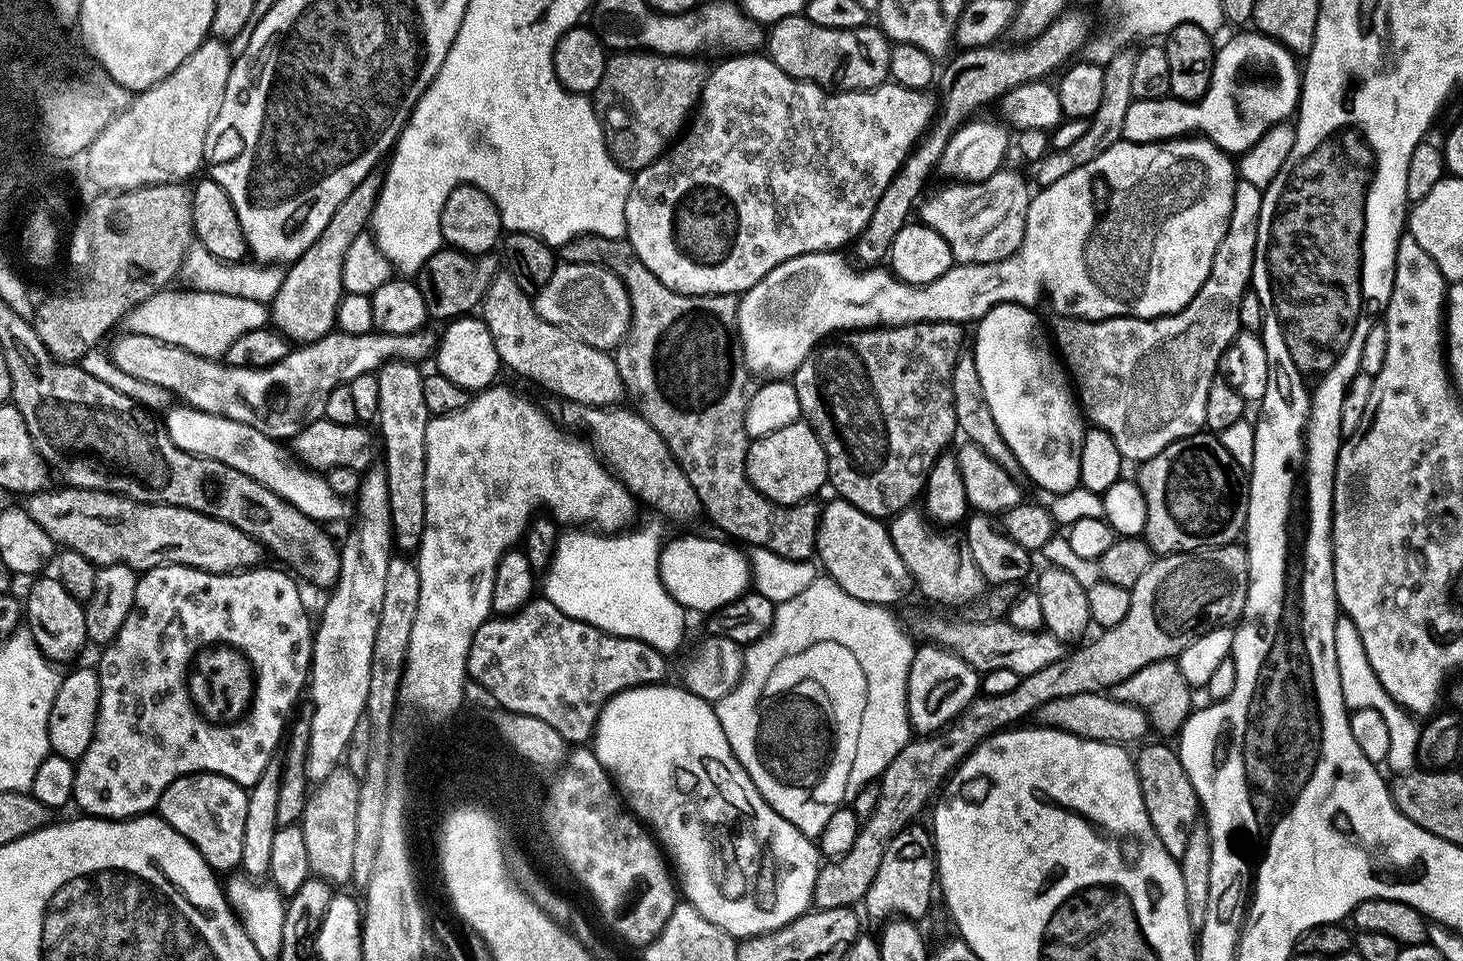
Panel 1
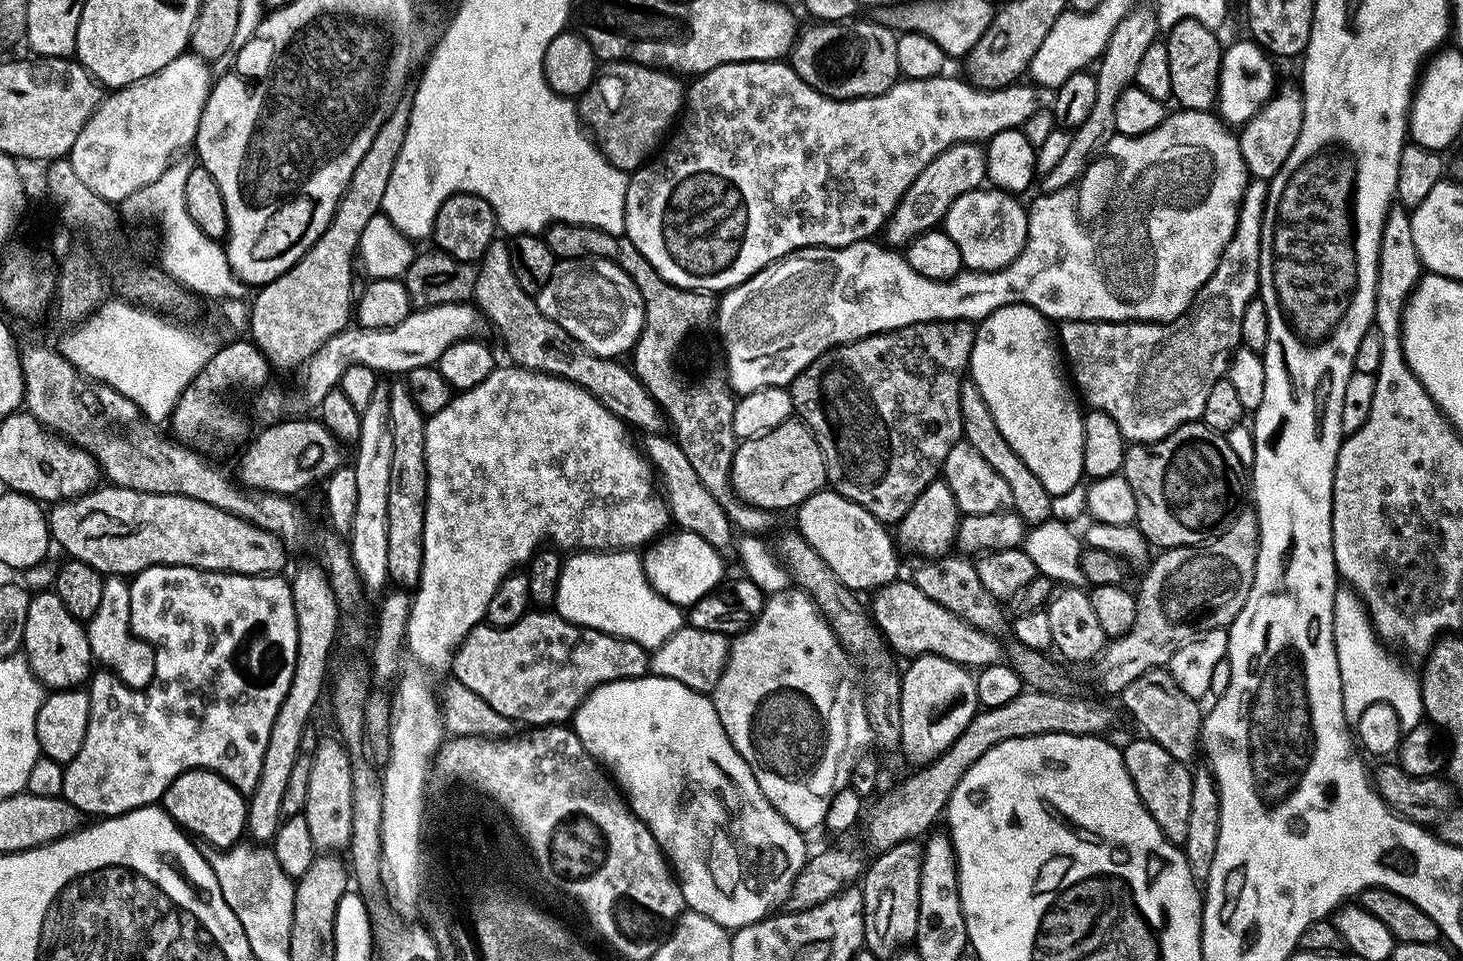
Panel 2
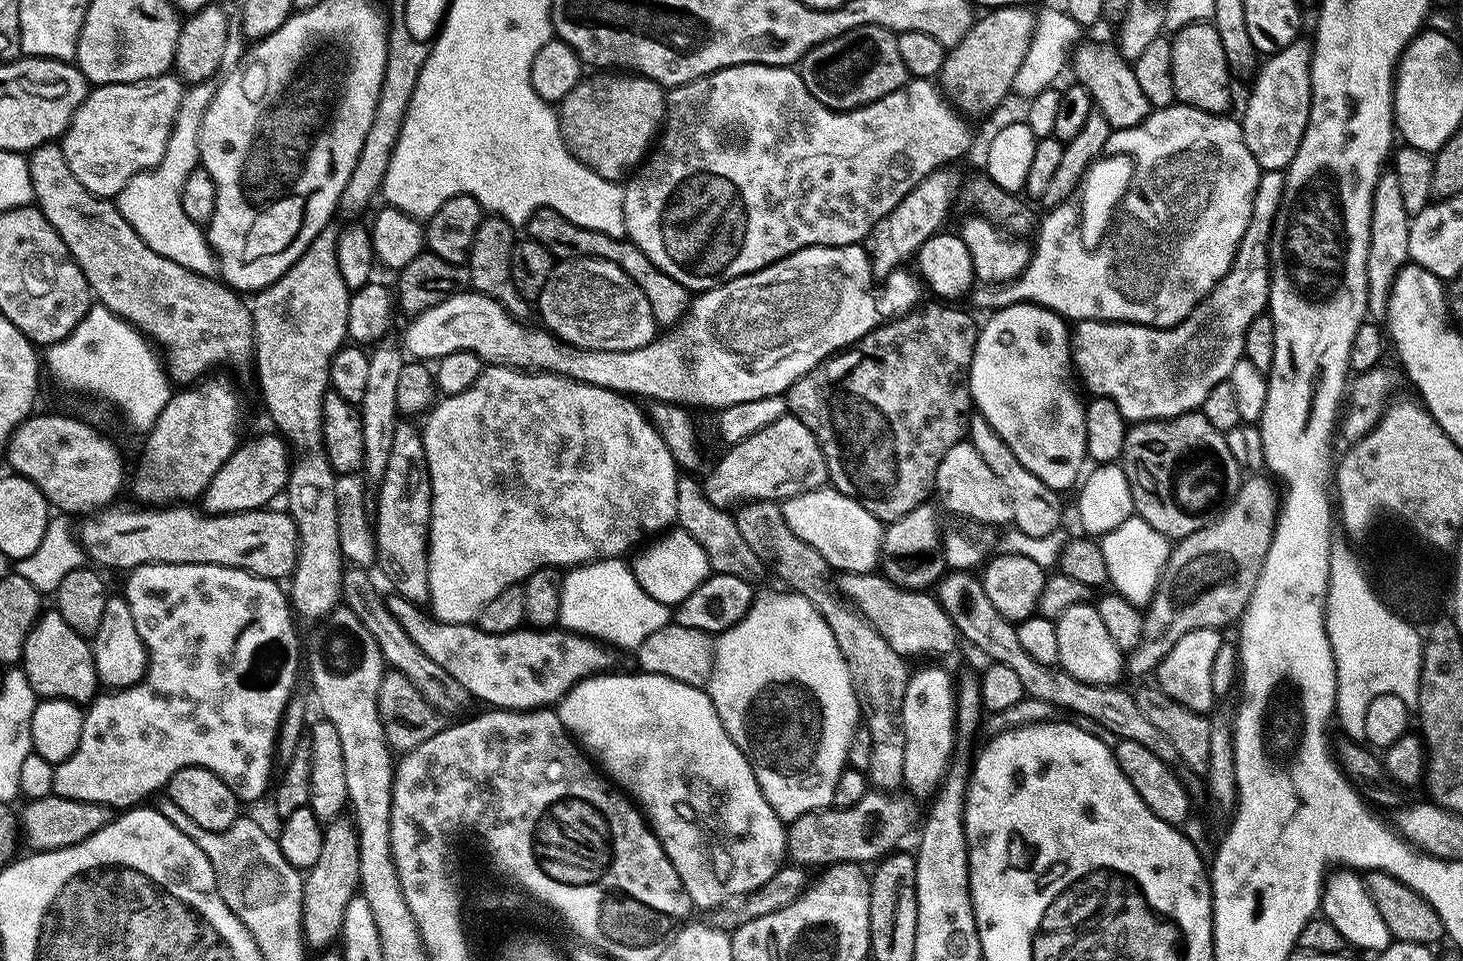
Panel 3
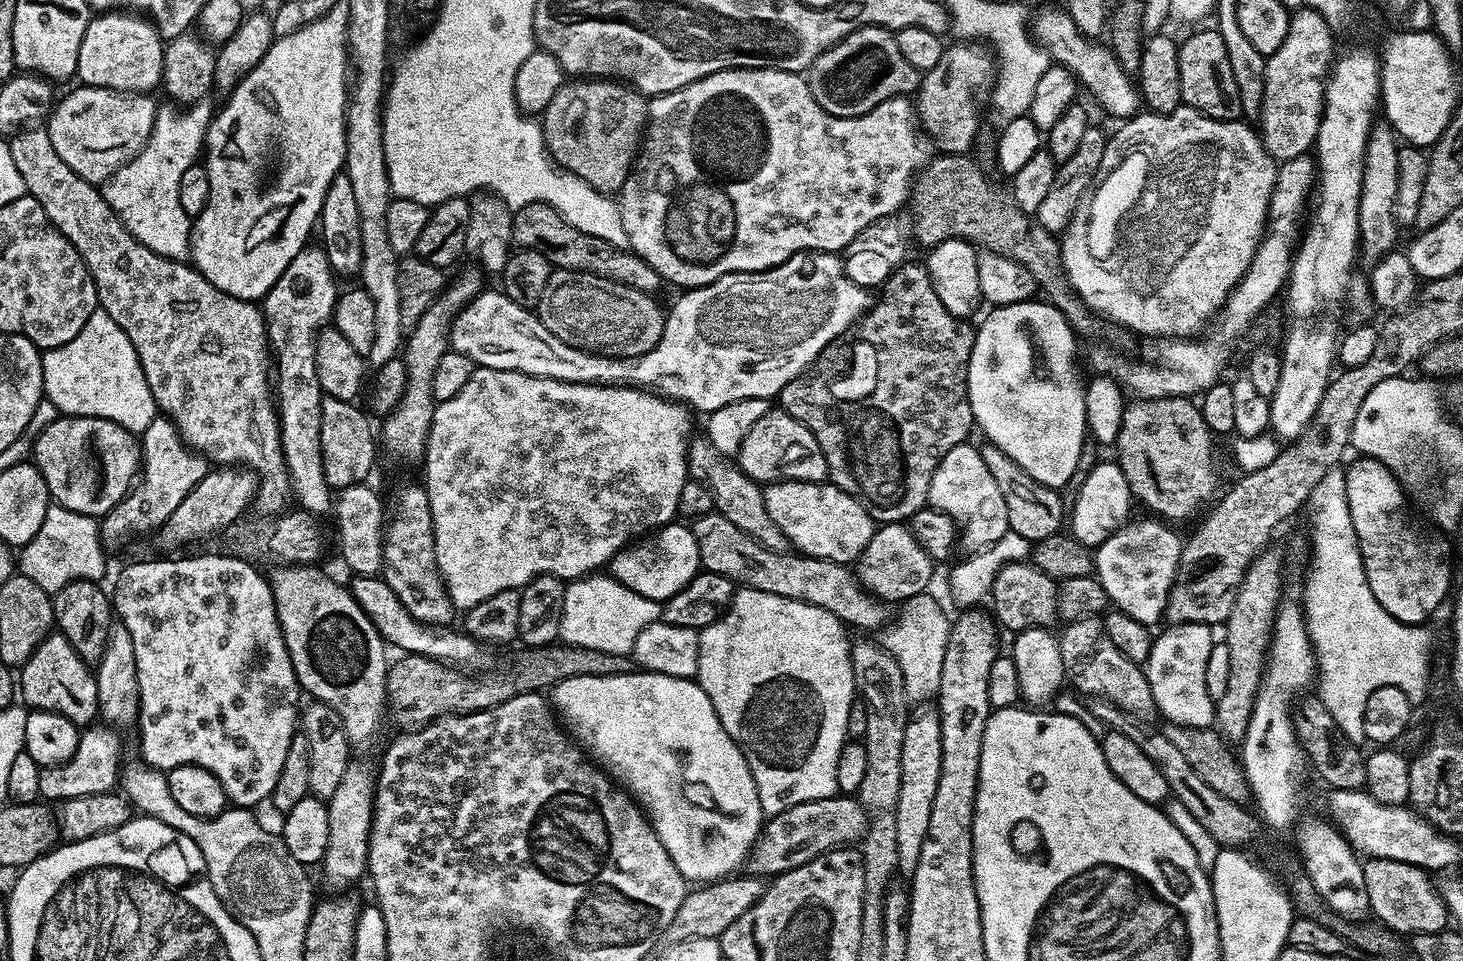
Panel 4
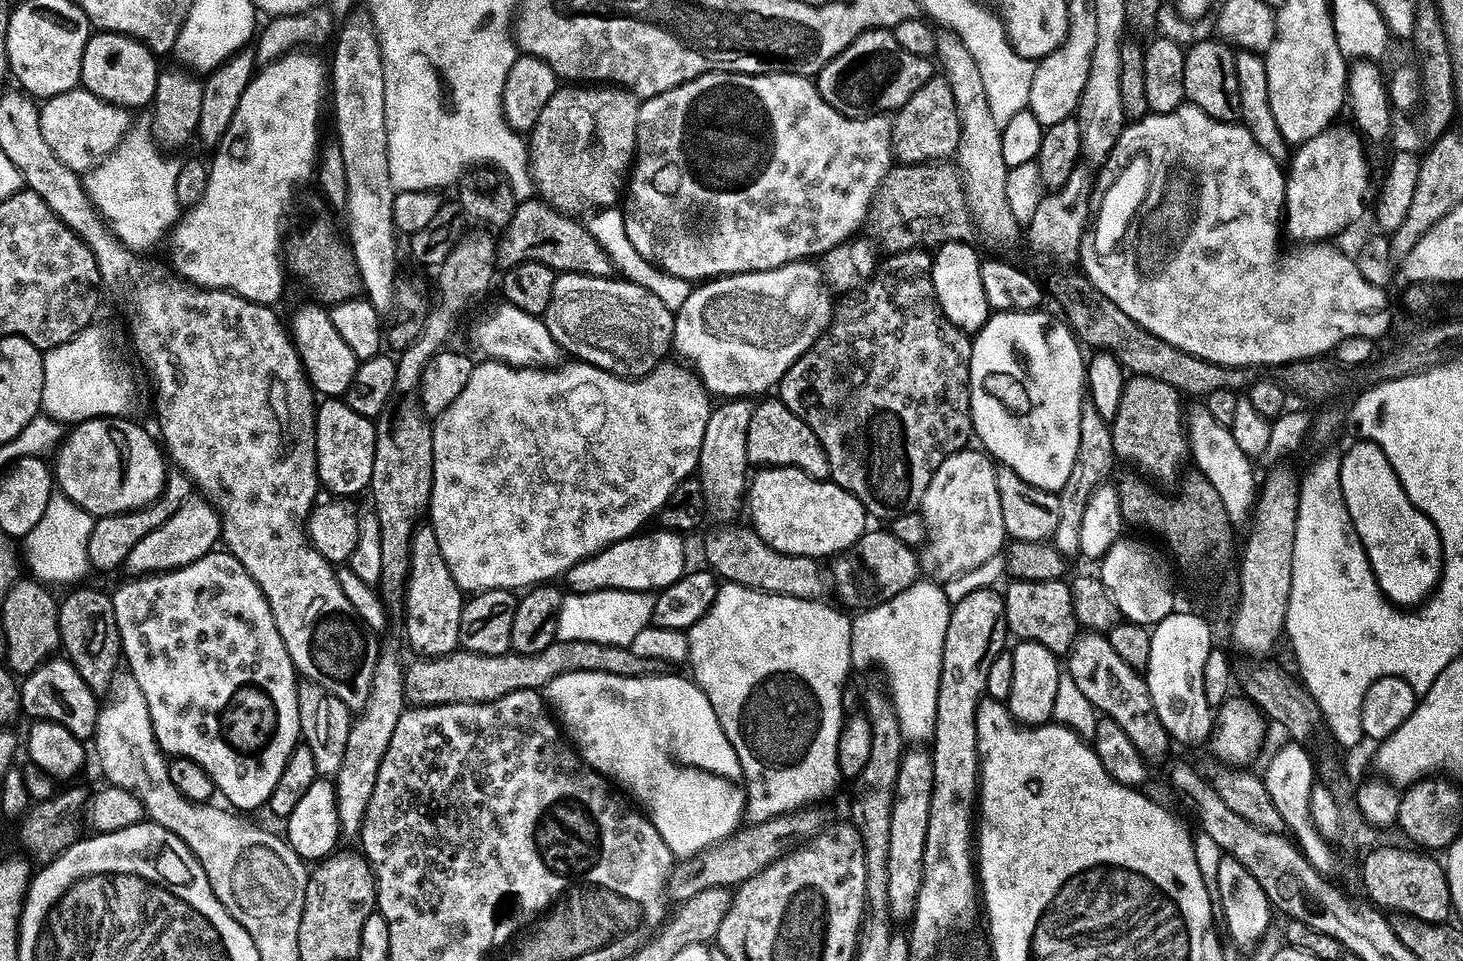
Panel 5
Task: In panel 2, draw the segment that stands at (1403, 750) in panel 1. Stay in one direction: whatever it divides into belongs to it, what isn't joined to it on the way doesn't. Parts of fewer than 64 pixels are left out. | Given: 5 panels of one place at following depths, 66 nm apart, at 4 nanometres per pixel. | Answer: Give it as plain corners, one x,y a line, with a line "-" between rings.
1340,590
1336,594
1336,605
1334,606
1334,638
1336,639
1336,649
1338,650
1338,666
1342,670
1342,694
1344,695
1344,713
1349,725
1355,726
1362,718
1366,710
1375,704
1388,704
1398,714
1400,725
1405,733
1412,732
1416,727
1425,723
1424,699
1420,693
1420,680
1412,677
1385,647
1376,629
1372,626
1372,618
1368,615
1367,608
1364,607
1363,600
1351,590

